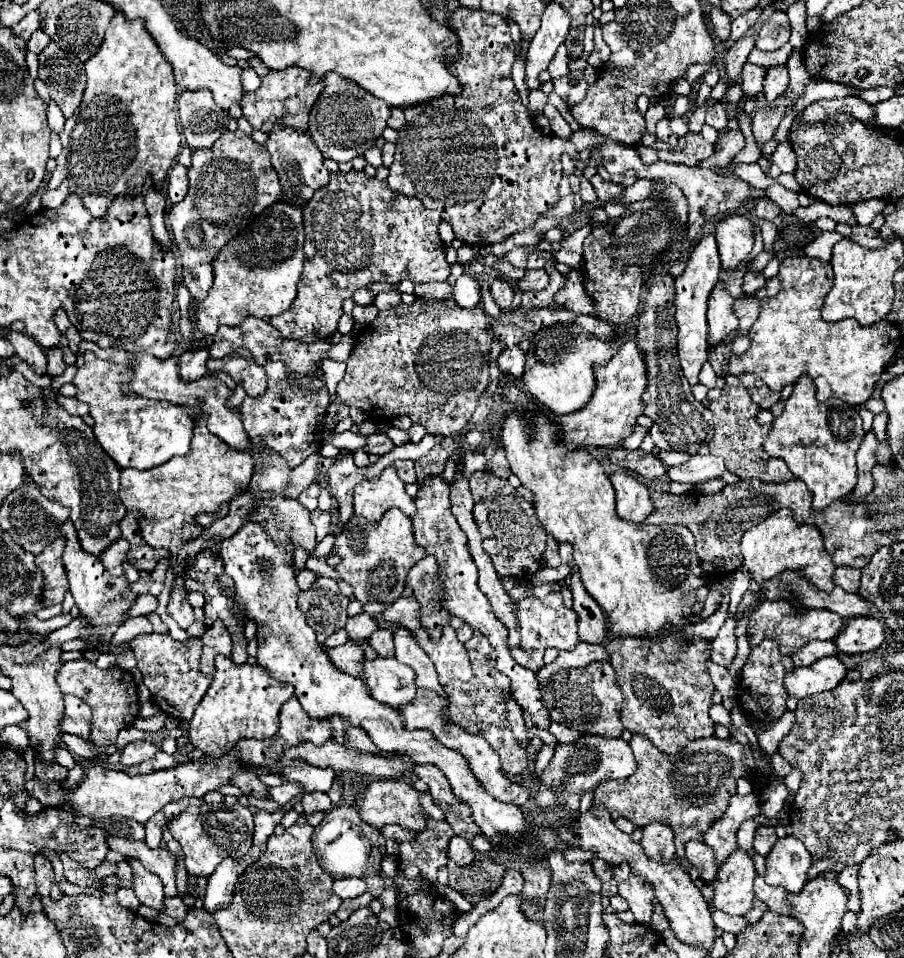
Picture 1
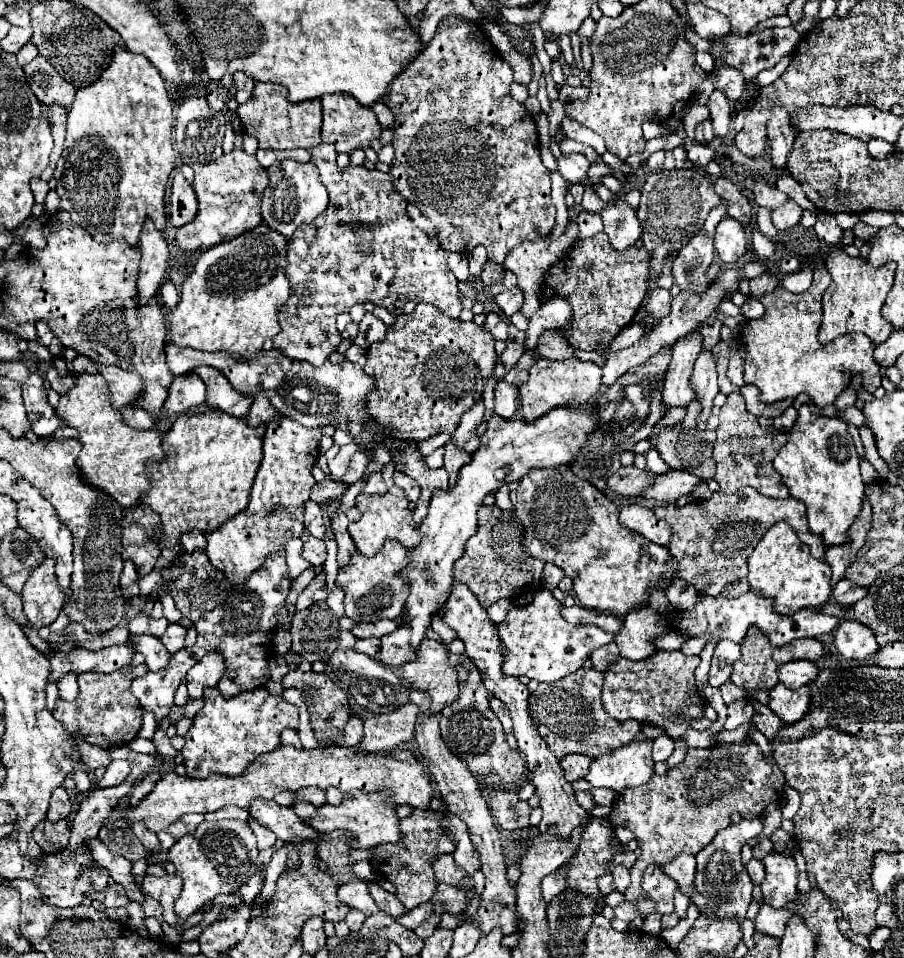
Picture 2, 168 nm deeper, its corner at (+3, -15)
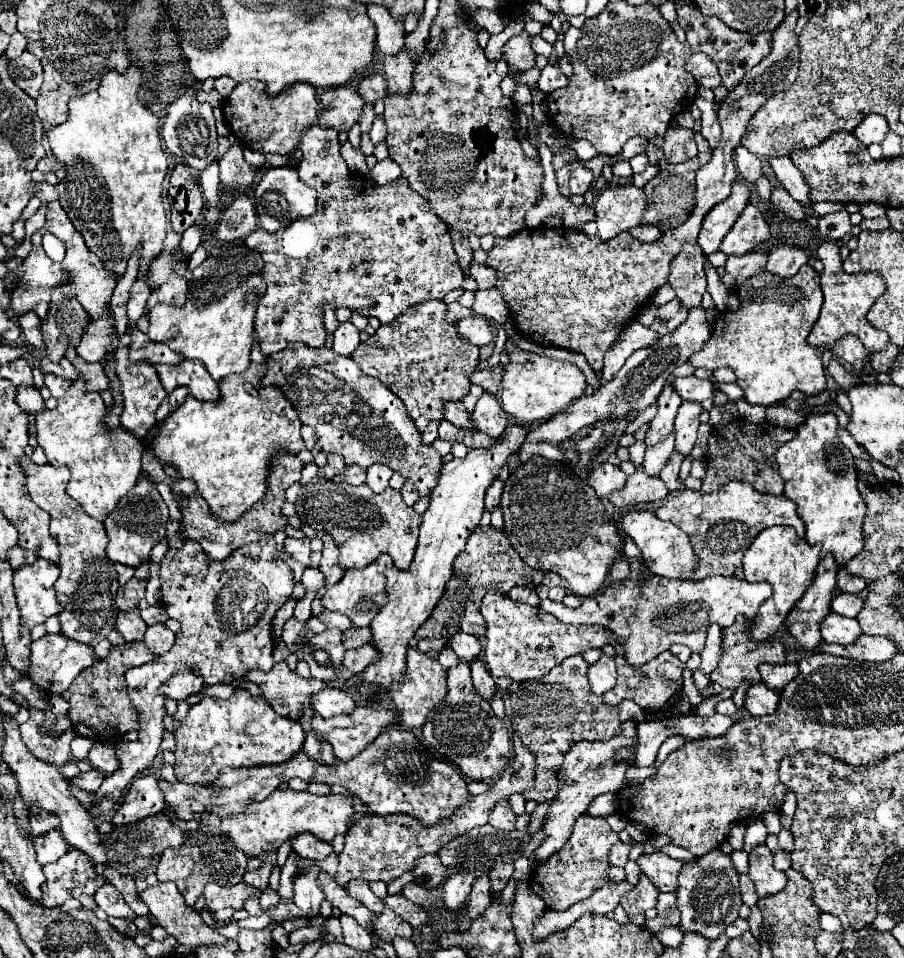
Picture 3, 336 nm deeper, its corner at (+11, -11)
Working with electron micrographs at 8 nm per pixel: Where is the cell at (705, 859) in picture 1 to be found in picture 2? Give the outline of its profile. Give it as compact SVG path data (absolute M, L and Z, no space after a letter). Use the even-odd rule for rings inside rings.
M680 853L676 855L676 859L672 859L672 863L662 865L664 873L670 875L672 879L676 879L680 891L688 897L692 897L696 893L696 885L694 885L694 875L696 875L696 859L688 853Z

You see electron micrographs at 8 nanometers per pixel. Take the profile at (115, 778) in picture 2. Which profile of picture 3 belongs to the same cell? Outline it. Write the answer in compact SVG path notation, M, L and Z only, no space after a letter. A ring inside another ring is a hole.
M90 769L88 773L80 773L80 775L72 777L70 785L78 787L82 791L88 791L88 793L96 793L100 789L102 781L104 781L104 775L98 769Z

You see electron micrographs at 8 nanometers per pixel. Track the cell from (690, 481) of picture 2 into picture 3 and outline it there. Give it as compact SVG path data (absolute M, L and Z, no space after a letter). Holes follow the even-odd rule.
M636 471L626 479L626 485L620 491L614 491L606 499L616 509L632 509L638 503L654 503L668 495L666 485L658 477L648 477L644 471Z

